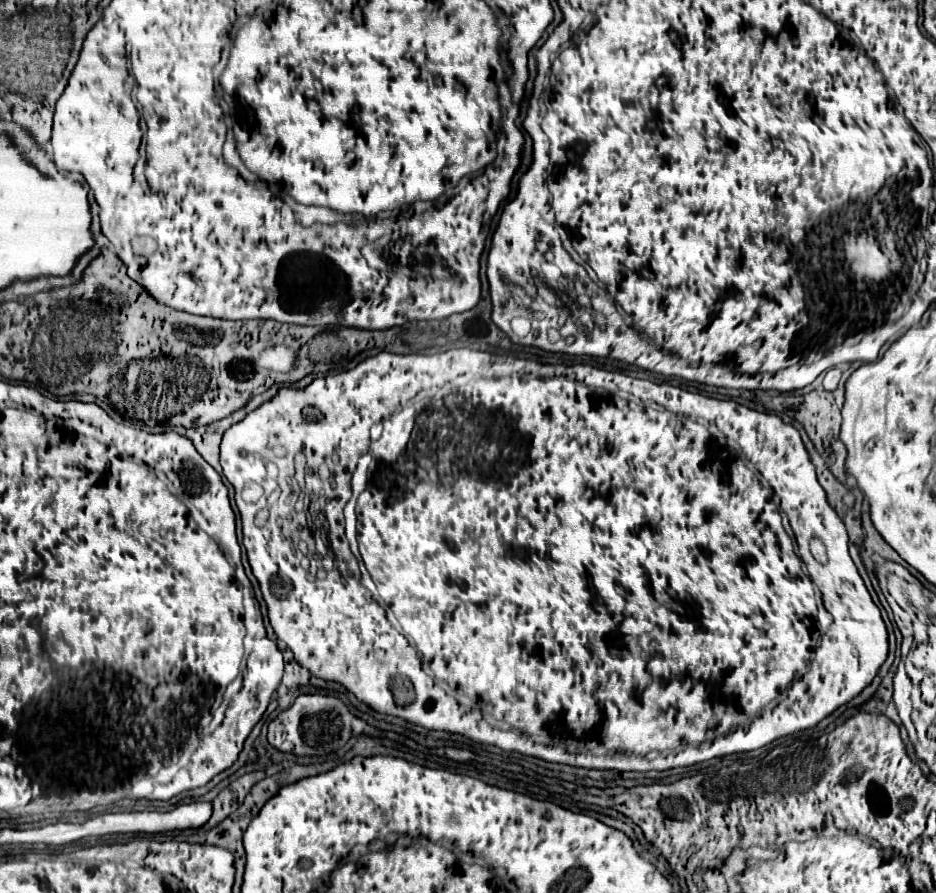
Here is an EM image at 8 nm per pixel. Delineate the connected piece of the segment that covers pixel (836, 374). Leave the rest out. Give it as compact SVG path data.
M831 368L827 374L825 374L825 378L823 378L823 388L825 390L835 390L837 388L837 384L839 384L839 378L841 378L841 372L837 370L837 368Z

